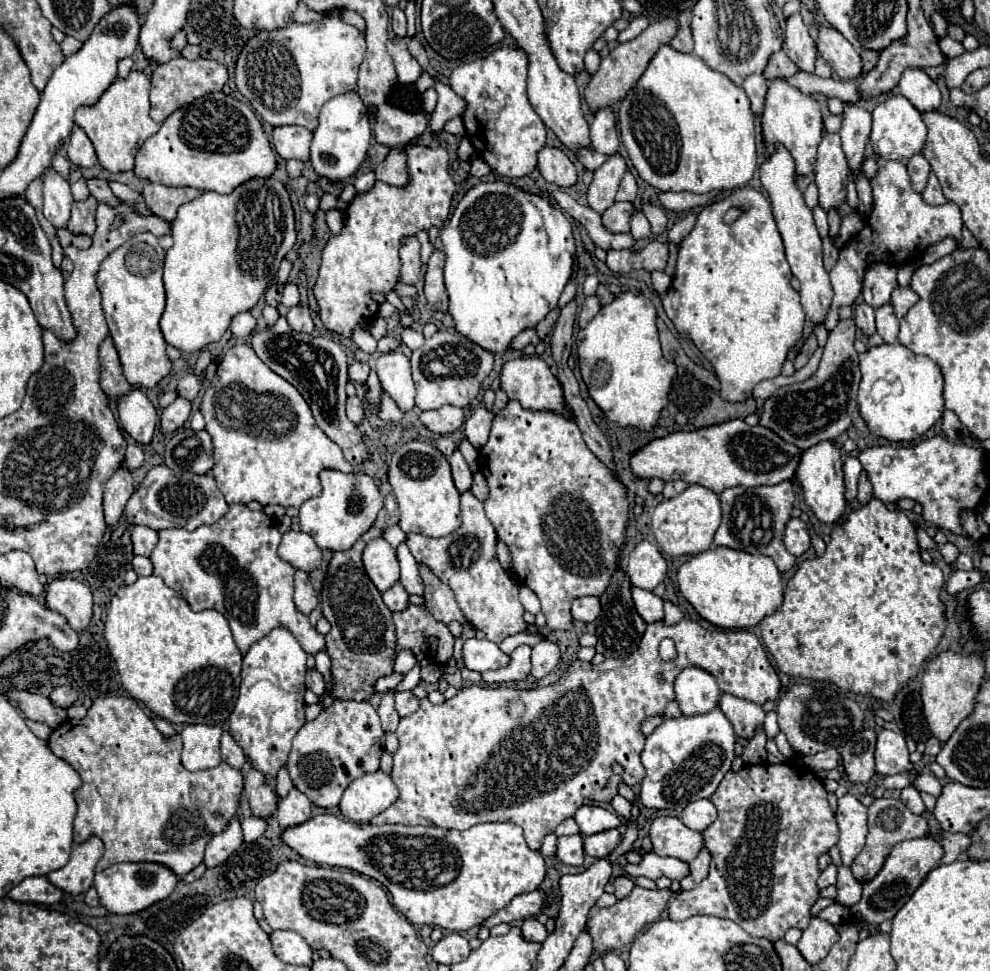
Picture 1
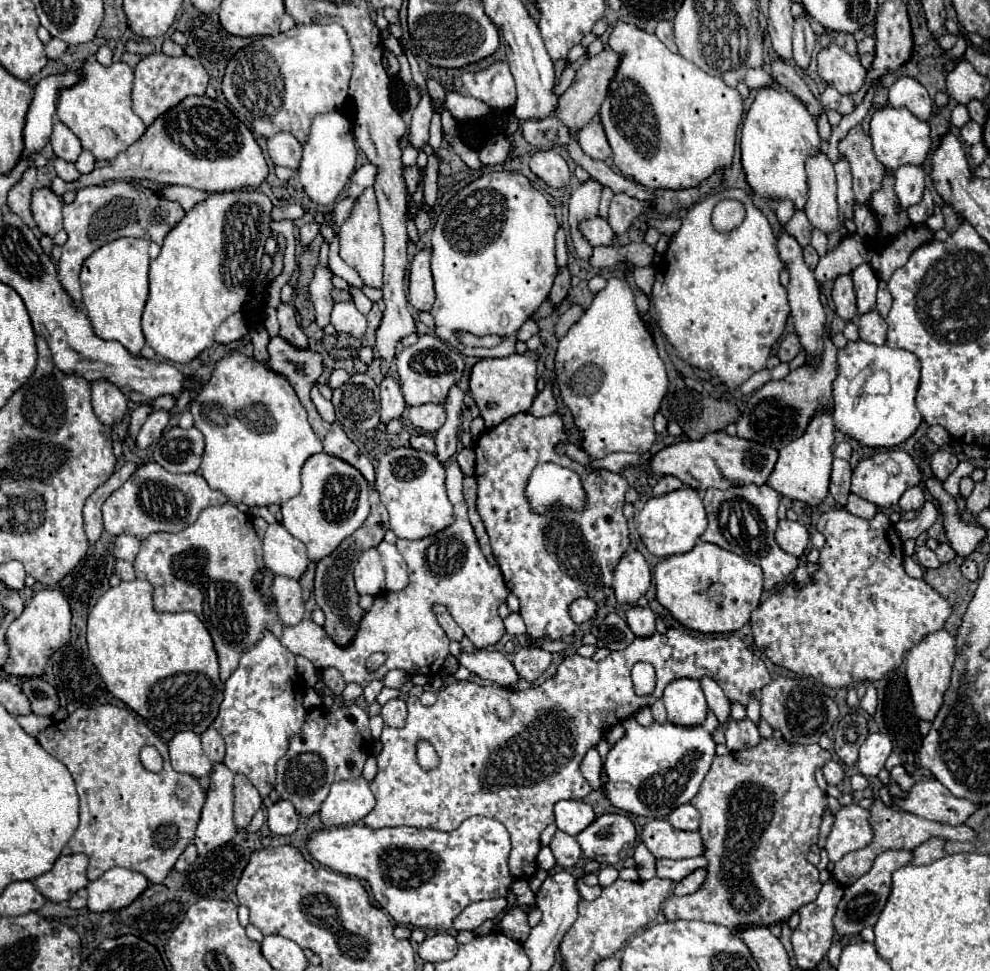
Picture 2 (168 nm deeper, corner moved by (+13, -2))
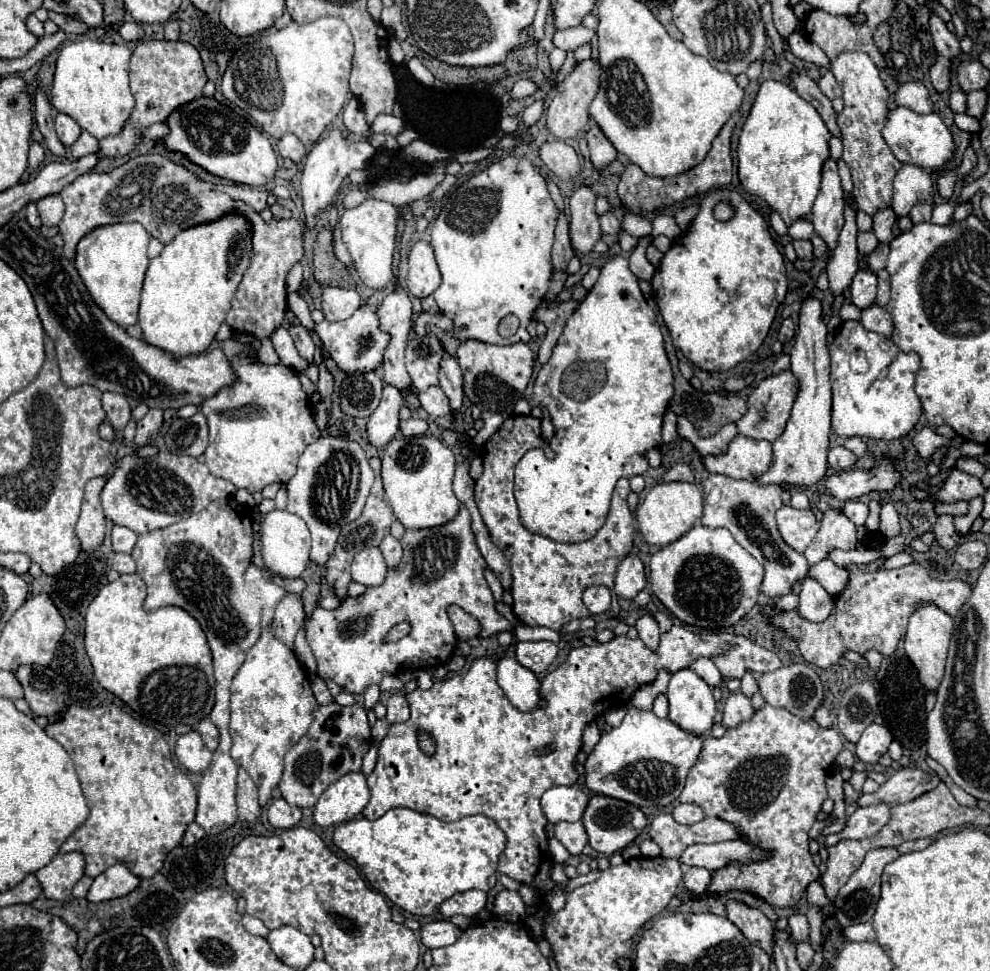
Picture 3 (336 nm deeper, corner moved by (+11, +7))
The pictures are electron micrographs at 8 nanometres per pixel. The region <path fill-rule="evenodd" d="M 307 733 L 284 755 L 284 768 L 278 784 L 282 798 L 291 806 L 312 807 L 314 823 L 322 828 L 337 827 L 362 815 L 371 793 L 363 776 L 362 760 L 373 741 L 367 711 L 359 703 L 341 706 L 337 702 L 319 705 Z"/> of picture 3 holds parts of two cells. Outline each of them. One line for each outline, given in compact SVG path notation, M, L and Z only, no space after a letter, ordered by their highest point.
M337 702L319 705L307 733L284 755L284 768L278 784L282 798L291 806L304 809L314 807L329 785L350 772L362 770L362 760L373 741L367 711L359 703L341 706Z
M350 772L329 785L319 796L313 809L314 823L322 828L337 827L342 822L362 815L371 797L366 776Z

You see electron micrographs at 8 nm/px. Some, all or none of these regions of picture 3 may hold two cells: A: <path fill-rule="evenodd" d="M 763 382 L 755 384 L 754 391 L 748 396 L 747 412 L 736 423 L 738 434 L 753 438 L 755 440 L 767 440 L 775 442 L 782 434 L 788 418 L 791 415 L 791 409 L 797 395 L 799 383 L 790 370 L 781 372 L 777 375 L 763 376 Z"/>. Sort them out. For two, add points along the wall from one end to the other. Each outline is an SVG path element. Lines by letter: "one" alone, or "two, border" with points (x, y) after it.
A: one

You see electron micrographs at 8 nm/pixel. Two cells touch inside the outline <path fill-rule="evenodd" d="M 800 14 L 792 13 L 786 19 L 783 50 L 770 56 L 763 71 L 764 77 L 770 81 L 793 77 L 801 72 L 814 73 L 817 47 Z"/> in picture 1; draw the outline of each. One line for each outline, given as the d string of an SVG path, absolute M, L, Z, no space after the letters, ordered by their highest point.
M792 13L786 19L783 50L791 61L798 65L801 72L814 73L817 47L800 14Z
M785 50L770 56L768 66L763 71L764 77L770 81L777 78L793 77L798 73L801 73L801 69L795 65L794 61L791 61Z

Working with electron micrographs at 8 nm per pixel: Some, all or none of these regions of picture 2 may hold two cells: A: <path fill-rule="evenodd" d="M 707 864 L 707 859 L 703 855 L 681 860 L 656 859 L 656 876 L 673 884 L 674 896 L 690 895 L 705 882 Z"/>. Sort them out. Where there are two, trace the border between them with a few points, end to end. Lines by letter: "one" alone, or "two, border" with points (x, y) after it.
A: two, border (705, 868), (700, 867), (692, 870), (673, 885)

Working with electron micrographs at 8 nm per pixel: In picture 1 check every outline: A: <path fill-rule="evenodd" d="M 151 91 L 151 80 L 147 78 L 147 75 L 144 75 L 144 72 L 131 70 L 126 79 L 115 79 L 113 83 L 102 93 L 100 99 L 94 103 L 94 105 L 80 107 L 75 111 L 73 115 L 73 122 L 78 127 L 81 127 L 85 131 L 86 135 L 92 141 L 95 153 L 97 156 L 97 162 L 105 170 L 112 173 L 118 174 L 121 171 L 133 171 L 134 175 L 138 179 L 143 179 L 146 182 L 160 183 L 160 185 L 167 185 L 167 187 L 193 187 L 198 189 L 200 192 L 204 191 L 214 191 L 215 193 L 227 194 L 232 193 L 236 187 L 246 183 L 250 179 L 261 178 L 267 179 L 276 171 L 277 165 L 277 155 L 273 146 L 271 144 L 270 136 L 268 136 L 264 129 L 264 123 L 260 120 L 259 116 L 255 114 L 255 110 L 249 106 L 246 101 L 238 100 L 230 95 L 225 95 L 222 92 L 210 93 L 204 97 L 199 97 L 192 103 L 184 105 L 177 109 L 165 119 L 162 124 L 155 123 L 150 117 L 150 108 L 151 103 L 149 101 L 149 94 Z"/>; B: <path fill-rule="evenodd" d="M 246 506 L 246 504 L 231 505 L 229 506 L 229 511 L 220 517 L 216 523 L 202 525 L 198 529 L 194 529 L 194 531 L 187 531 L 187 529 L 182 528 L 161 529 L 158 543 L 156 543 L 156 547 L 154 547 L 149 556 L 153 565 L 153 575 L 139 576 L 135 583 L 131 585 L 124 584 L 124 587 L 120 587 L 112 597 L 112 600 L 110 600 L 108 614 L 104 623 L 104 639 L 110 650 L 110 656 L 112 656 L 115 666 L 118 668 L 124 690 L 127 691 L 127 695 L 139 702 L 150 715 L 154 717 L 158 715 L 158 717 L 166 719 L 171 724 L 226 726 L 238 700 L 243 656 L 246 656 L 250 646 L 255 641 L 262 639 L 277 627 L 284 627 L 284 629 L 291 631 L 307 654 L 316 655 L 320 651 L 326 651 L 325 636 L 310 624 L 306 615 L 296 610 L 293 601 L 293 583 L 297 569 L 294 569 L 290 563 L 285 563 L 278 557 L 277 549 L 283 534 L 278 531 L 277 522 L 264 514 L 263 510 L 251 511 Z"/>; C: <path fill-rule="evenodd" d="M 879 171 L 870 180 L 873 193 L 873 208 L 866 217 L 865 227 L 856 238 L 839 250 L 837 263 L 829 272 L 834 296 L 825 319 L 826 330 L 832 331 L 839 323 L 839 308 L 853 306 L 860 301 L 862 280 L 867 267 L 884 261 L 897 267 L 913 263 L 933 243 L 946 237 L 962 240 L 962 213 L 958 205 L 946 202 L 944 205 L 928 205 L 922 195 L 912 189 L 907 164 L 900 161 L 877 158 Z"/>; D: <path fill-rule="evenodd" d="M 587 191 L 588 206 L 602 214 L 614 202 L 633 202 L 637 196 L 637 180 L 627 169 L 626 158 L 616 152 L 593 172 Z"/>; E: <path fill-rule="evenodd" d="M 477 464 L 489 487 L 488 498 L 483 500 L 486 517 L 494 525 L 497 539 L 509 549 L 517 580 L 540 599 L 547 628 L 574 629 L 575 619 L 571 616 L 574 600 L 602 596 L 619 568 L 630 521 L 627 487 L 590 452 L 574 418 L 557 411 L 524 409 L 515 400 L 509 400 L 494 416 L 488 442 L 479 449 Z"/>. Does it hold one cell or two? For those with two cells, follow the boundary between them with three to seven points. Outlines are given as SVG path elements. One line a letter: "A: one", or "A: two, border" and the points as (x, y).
A: two, border (161, 124), (159, 129), (149, 136), (135, 153), (133, 170)
B: two, border (153, 574), (173, 588), (193, 610), (217, 610), (227, 621), (235, 645), (243, 655)
C: one
D: two, border (627, 169), (614, 195), (615, 201)
E: one

